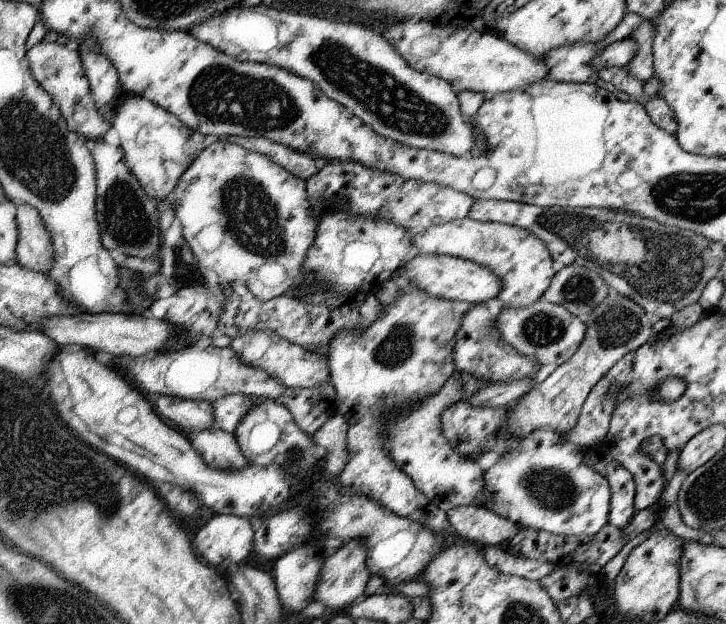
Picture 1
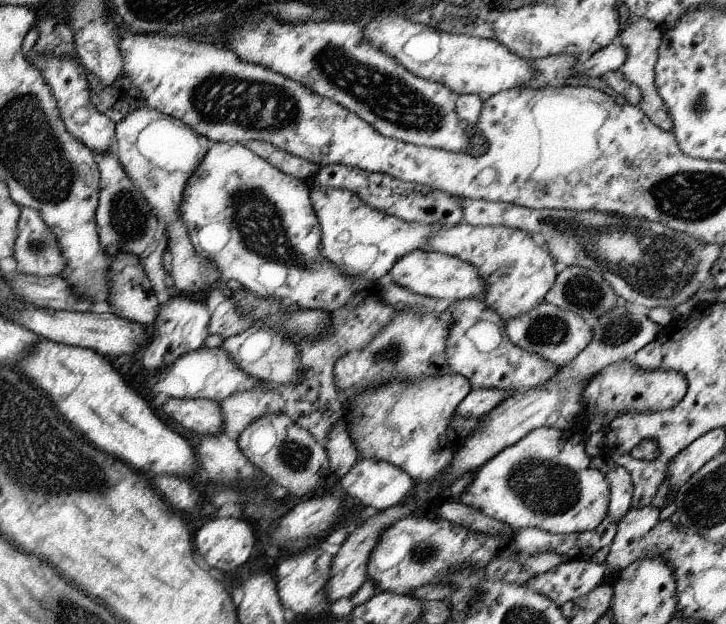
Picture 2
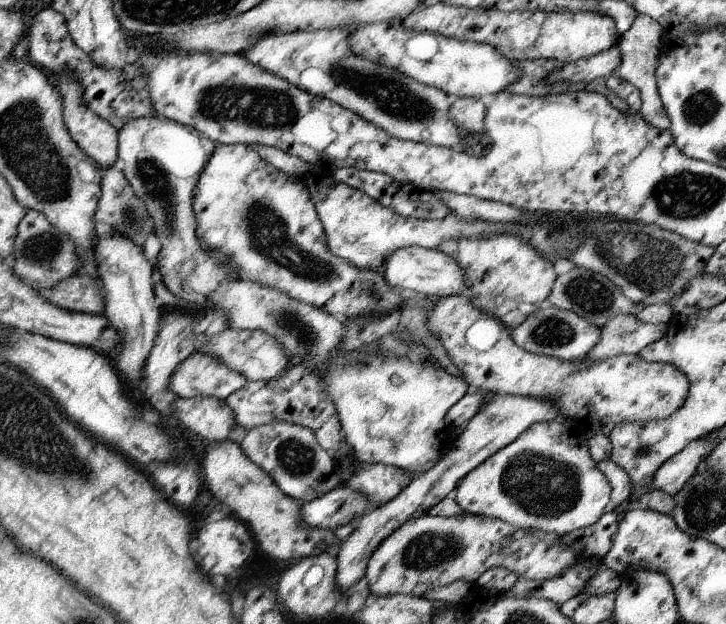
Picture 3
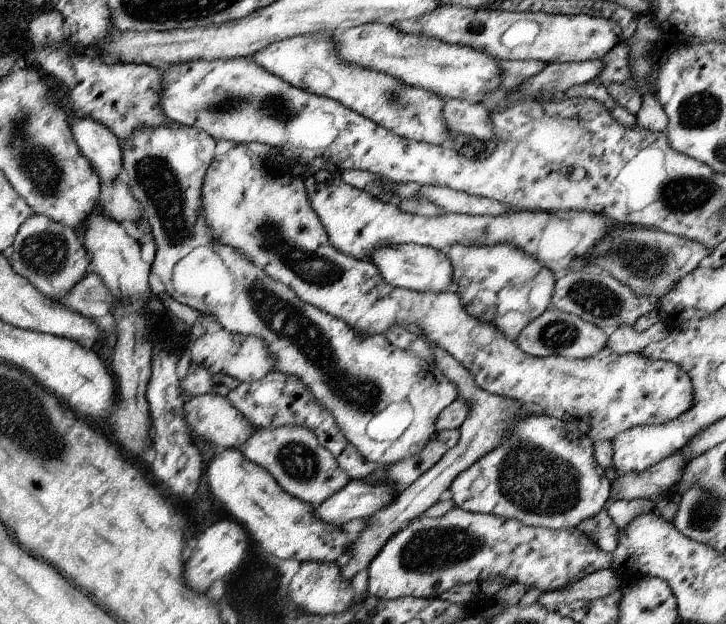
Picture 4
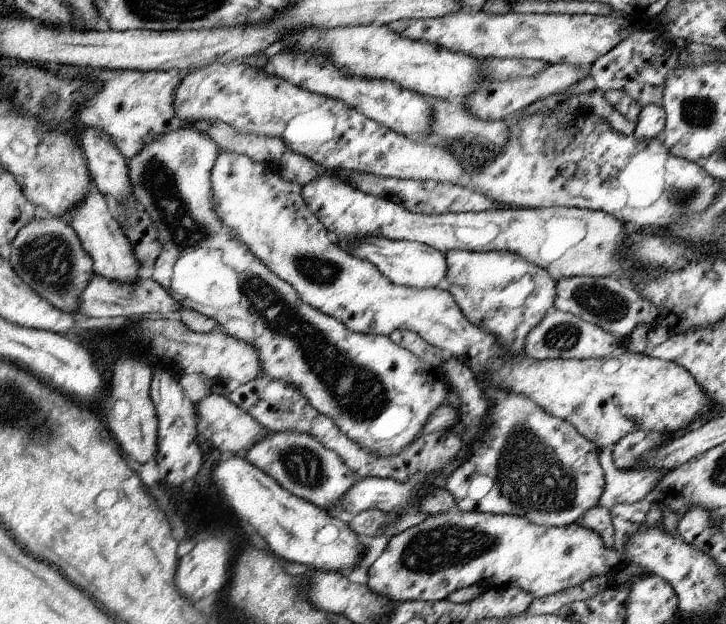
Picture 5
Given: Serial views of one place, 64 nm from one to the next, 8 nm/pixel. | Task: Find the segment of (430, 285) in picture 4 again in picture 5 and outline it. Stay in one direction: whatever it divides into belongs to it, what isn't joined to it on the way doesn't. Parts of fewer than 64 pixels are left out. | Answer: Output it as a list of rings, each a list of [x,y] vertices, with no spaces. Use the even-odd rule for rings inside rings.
[[[374,237],[354,243],[349,247],[342,246],[351,255],[374,263],[380,272],[397,285],[409,287],[438,287],[437,284],[445,277],[448,270],[447,259],[442,251],[418,241],[392,240],[386,237]]]

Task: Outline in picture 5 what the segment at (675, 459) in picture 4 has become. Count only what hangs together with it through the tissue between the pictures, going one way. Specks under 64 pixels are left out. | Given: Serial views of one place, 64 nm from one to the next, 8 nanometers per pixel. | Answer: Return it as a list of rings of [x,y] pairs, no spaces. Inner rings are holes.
[[[612,448],[599,451],[599,463],[604,471],[605,483],[596,507],[607,509],[613,509],[617,504],[632,504],[646,499],[668,472],[666,469],[617,469]]]

